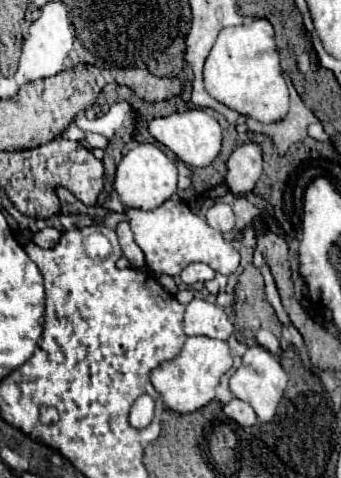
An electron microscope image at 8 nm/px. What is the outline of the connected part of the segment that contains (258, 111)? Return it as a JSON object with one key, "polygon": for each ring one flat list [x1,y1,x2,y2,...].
{"polygon":[[252,19,244,25,226,27,220,31,206,63,204,89,210,97,240,115,260,123,282,121,288,113,288,87,280,69,280,55,274,43,274,29,268,19]]}

